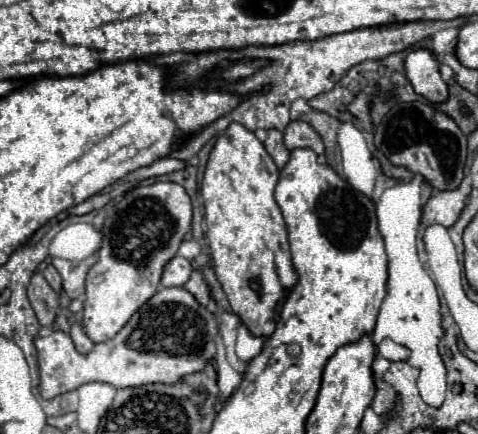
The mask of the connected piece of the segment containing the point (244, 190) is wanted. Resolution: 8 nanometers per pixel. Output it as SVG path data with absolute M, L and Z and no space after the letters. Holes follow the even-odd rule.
M231 123L217 137L201 181L205 237L209 241L215 275L229 297L233 313L257 337L269 337L273 333L275 323L269 321L275 315L275 307L297 283L287 241L287 227L273 197L277 181L279 169L271 161L271 155L265 151L255 133L239 123ZM249 279L259 283L259 291L249 287Z

